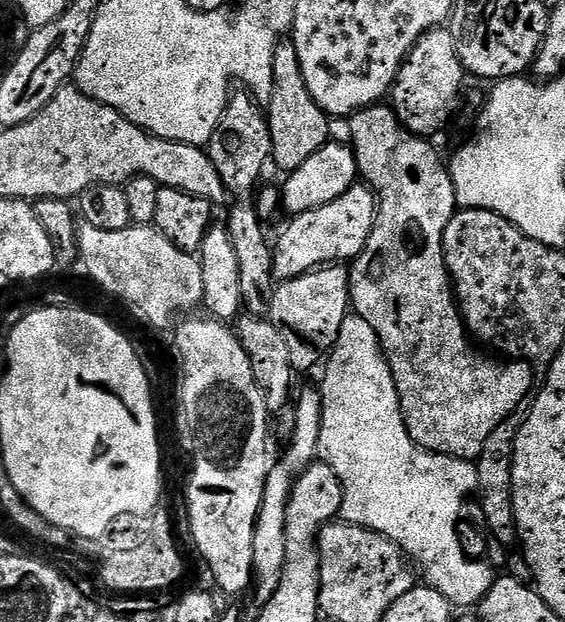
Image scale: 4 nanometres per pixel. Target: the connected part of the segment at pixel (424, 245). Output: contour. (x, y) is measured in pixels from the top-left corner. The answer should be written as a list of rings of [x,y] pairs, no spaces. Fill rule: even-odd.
[[[384,102],[356,112],[350,124],[350,147],[356,154],[359,179],[376,193],[378,201],[378,230],[370,234],[363,252],[350,264],[348,298],[351,311],[374,326],[374,334],[380,339],[380,348],[398,390],[402,418],[412,441],[427,452],[441,452],[443,456],[475,462],[482,454],[482,446],[486,446],[486,438],[513,415],[512,411],[524,399],[527,401],[533,395],[533,365],[523,358],[512,358],[507,361],[509,364],[503,364],[483,356],[464,326],[444,261],[444,231],[450,218],[456,215],[458,205],[449,165],[440,161],[432,142],[414,135]]]

